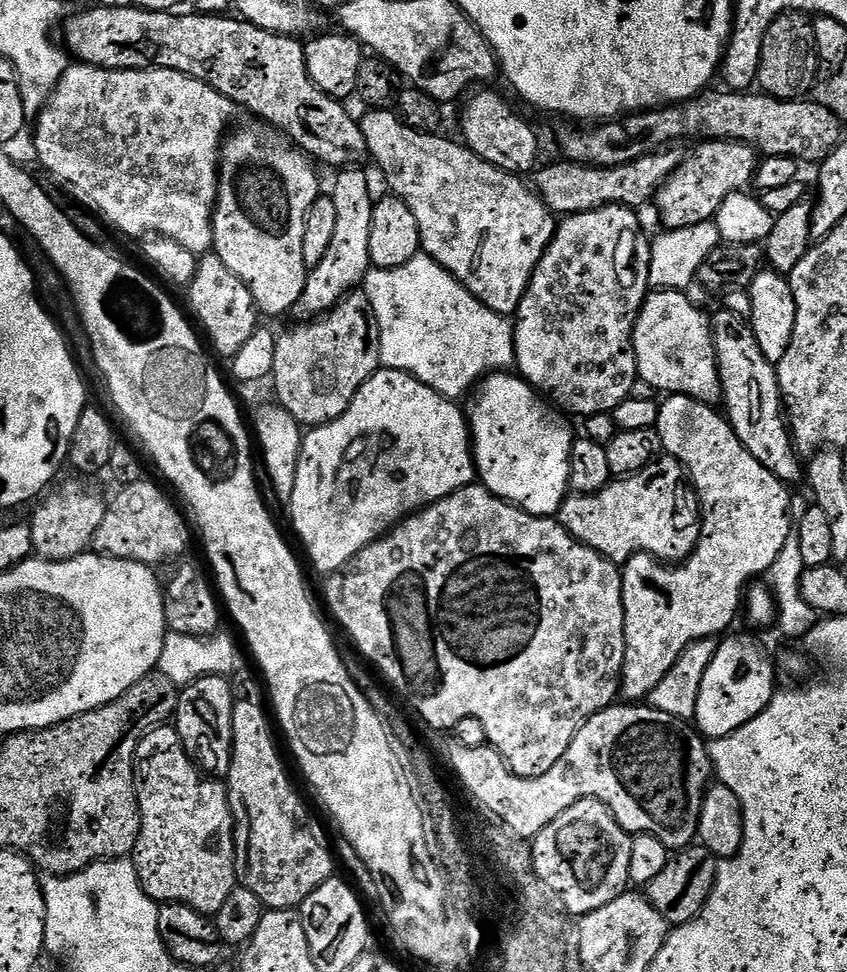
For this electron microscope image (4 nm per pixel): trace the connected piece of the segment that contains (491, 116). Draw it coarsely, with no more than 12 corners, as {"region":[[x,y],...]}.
{"region":[[498,93],[467,97],[463,143],[504,172],[531,173],[535,130]]}

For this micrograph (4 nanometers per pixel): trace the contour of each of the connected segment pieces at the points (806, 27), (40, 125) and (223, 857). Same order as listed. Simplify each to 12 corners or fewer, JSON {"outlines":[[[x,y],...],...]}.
{"outlines":[[[780,16],[760,47],[759,87],[798,100],[818,84],[812,20]],[[76,62],[36,156],[118,231],[214,248],[230,98]],[[175,727],[136,747],[140,885],[212,918],[238,887],[228,789]]]}

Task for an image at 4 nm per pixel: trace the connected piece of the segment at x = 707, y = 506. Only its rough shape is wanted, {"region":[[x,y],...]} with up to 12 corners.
{"region":[[713,405],[656,428],[700,497],[683,564],[622,565],[620,692],[727,633],[794,532],[790,492]]}

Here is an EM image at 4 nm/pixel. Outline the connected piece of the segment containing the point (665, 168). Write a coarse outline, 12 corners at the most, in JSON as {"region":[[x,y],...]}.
{"region":[[651,152],[595,168],[560,158],[534,191],[560,218],[621,204],[640,210],[679,166]]}

